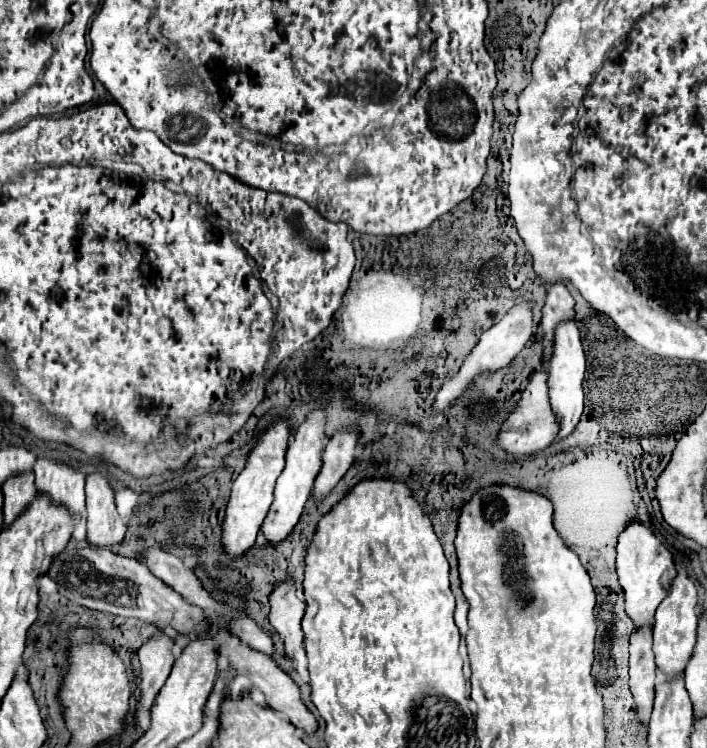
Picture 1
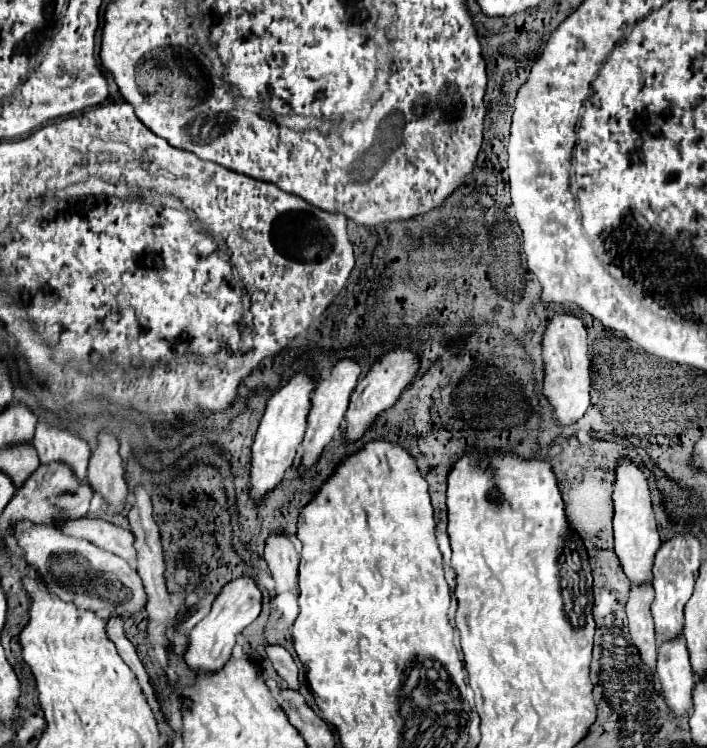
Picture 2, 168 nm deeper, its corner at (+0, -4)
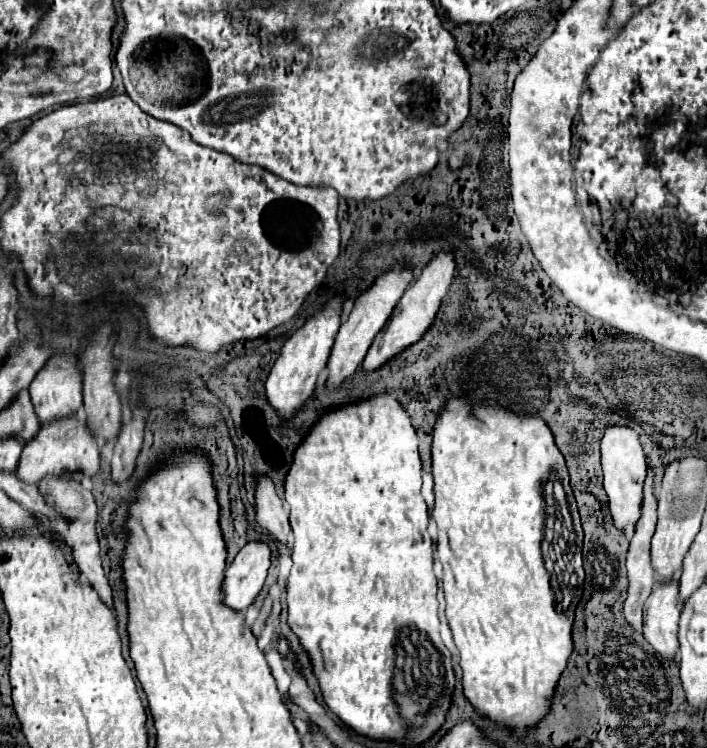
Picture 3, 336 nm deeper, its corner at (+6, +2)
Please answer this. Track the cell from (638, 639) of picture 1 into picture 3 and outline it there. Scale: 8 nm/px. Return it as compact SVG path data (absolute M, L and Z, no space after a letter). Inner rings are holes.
M648 468L648 478L644 482L642 518L636 524L636 530L634 530L634 536L630 540L630 548L628 548L628 558L626 558L628 596L624 600L624 618L636 632L642 632L642 604L646 602L646 598L650 596L652 586L654 586L654 570L650 564L650 538L654 534L654 528L656 528L656 498L654 498L654 490L652 490L652 470Z

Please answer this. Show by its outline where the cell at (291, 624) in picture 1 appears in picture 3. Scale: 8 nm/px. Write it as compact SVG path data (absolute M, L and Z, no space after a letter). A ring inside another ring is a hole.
M264 476L258 478L258 488L256 488L256 522L262 530L268 532L270 538L288 544L290 524L288 524L288 514L284 510L284 502L278 496L272 480Z

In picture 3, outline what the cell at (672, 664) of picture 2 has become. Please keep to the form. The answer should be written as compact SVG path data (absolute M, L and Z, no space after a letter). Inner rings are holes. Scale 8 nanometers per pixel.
M678 578L666 586L656 588L644 604L644 638L652 644L654 652L666 660L676 660L678 648L680 648L680 640L678 640L680 606L678 606L676 598L678 598Z

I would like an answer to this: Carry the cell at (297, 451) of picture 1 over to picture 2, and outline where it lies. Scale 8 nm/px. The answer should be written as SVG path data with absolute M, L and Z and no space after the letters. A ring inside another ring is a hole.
M342 358L340 362L334 364L330 376L326 380L322 380L312 396L312 410L310 410L310 416L308 416L308 428L306 428L306 436L304 436L304 442L302 442L302 448L300 448L300 454L298 454L298 462L302 464L302 468L310 468L320 452L324 450L324 446L332 440L334 432L338 430L344 414L346 414L346 408L348 408L348 402L350 402L350 394L352 390L356 388L358 384L358 378L360 378L360 364L358 360L354 358Z

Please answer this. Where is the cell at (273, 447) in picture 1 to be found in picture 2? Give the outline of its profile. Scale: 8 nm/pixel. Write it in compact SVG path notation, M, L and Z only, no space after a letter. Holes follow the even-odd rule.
M296 372L280 386L268 400L264 418L260 422L254 446L252 446L252 470L250 470L250 494L254 502L260 502L282 480L286 470L294 464L298 448L304 440L306 420L310 412L310 392L314 390L314 378L308 372Z

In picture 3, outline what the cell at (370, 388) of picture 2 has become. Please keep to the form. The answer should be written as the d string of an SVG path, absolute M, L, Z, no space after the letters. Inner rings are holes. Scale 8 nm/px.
M440 252L436 258L432 258L428 262L428 266L420 272L418 280L414 284L410 284L404 292L404 296L398 300L396 308L392 310L388 322L384 324L384 328L376 334L364 362L362 362L362 368L366 372L374 372L378 370L380 366L384 366L384 362L388 362L390 358L394 358L396 354L400 354L400 350L406 350L408 346L416 344L432 326L438 310L440 310L440 304L442 304L442 298L446 296L448 292L448 286L450 286L450 280L454 276L454 256L448 254L448 252Z

